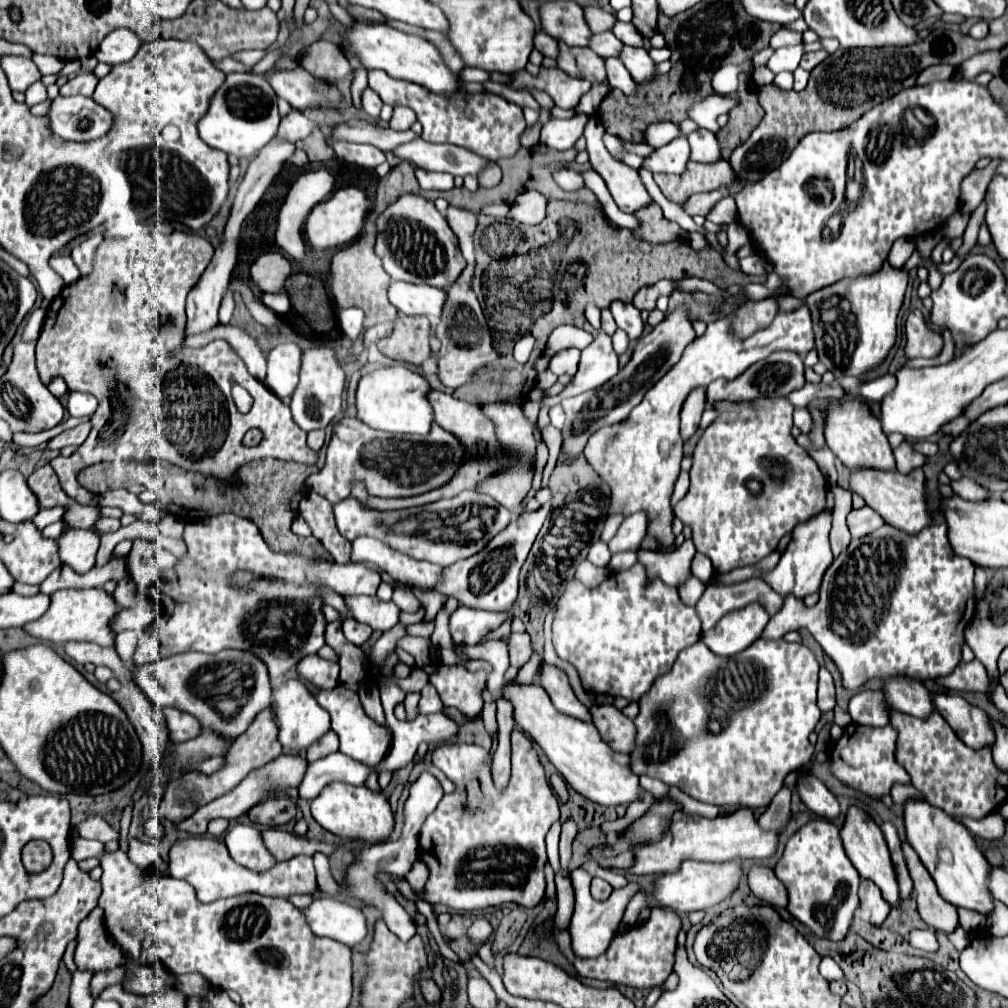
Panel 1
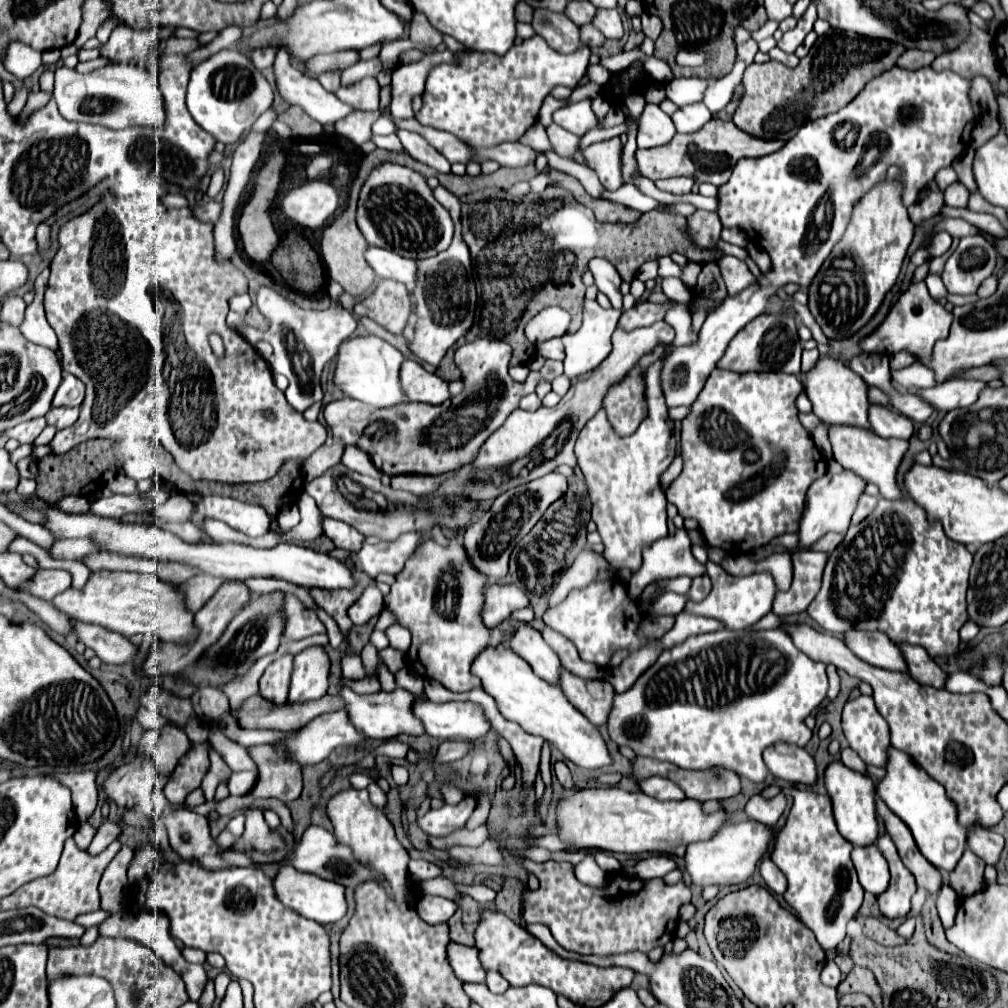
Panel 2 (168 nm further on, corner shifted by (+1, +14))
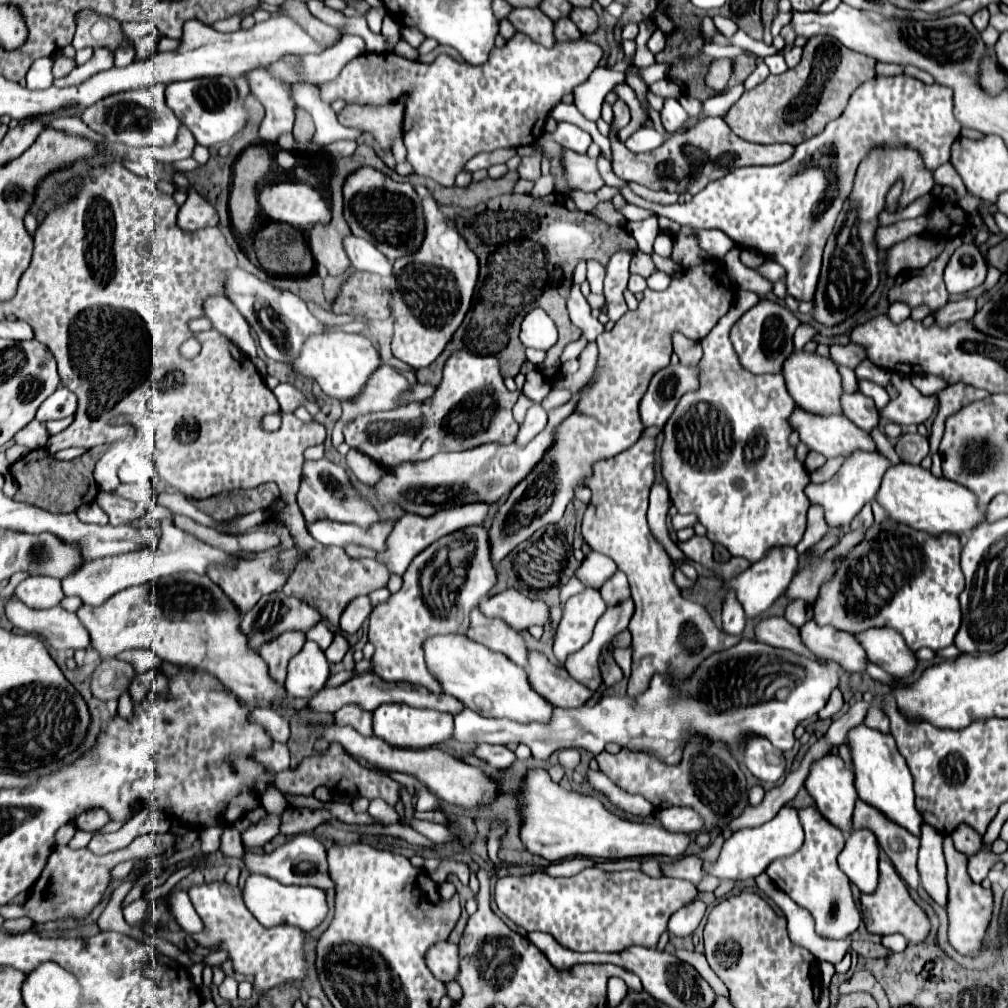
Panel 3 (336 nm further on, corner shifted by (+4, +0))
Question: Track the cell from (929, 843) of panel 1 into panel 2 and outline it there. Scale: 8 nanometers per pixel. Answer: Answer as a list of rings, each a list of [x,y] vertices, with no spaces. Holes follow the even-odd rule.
[[[889,746],[885,776],[875,784],[875,792],[911,828],[921,854],[941,872],[951,872],[965,850],[967,828],[957,822],[957,808],[947,798],[945,788],[929,778],[909,754]]]

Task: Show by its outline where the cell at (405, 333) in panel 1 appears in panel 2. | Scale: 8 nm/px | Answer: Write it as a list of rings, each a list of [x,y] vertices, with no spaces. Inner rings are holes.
[[[381,280],[371,296],[353,306],[353,312],[369,316],[389,332],[401,334],[411,314],[411,294],[401,282]]]

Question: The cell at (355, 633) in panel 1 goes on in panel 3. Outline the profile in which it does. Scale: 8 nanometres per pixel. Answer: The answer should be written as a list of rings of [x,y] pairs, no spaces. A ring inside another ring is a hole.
[[[368,596],[354,598],[354,602],[350,602],[346,614],[342,614],[342,624],[340,624],[340,628],[342,628],[346,634],[358,632],[358,628],[364,624],[364,620],[370,616],[370,612],[372,612],[372,604],[370,604],[370,598],[368,598]]]

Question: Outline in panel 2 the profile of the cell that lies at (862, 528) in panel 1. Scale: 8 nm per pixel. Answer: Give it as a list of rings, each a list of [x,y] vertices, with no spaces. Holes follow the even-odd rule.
[[[863,494],[863,496],[859,498],[859,506],[857,506],[855,514],[853,514],[851,524],[859,524],[861,520],[865,520],[865,516],[869,516],[875,506],[877,506],[877,498],[873,498],[873,496],[869,496],[869,494]]]

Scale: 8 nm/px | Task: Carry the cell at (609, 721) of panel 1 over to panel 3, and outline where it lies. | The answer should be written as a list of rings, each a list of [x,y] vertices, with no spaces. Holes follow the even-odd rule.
[[[532,650],[528,678],[534,690],[538,690],[538,694],[542,694],[556,708],[578,708],[592,698],[592,690],[574,682],[564,666],[556,666],[548,662],[544,654]]]

